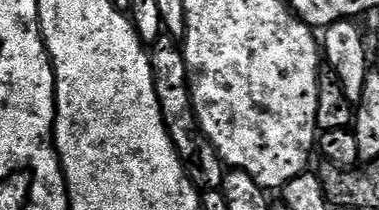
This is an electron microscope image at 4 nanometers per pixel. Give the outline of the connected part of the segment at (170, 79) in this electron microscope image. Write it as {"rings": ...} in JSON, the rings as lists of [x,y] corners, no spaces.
{"rings":[[[163,35],[153,42],[149,55],[156,83],[156,95],[160,99],[164,123],[168,127],[178,158],[199,190],[221,190],[222,180],[226,178],[228,169],[214,144],[198,126],[198,117],[194,114],[194,100],[190,98],[190,76],[183,46],[175,38]]]}

